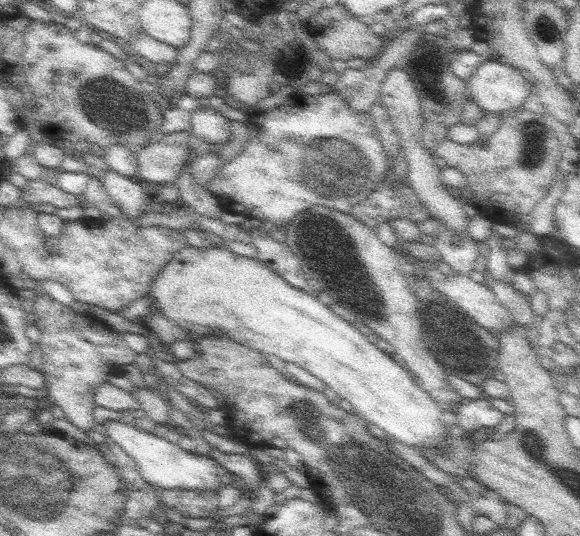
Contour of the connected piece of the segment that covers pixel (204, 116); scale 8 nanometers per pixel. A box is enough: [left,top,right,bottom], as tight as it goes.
[191,105,231,147]

